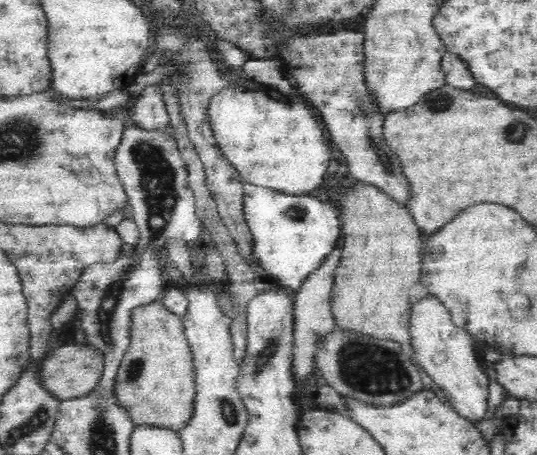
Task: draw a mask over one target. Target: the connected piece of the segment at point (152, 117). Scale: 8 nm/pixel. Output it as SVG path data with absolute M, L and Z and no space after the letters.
M160 86L146 87L137 97L130 122L143 130L159 130L165 135L174 135L170 114Z

